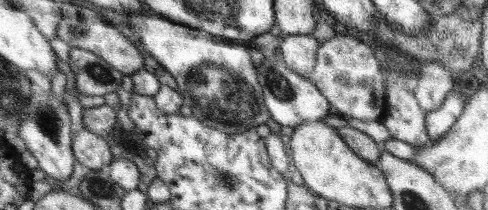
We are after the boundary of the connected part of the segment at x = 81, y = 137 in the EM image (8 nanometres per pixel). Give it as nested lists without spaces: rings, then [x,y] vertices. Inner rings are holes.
[[[86,128],[78,130],[74,134],[72,147],[76,161],[81,163],[86,170],[110,166],[115,161],[115,156],[107,140]]]

